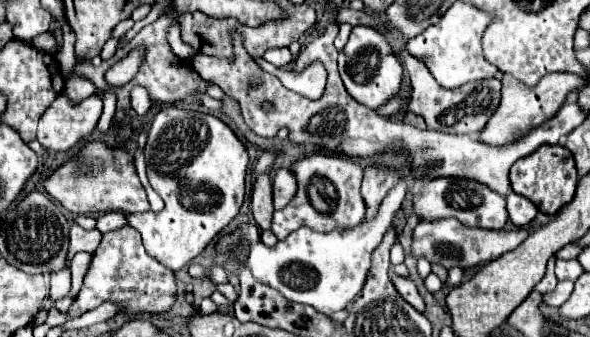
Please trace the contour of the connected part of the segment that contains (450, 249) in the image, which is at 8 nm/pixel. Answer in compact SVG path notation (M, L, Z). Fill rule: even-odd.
M450 217L438 219L438 221L420 221L414 229L414 243L412 243L412 255L420 257L424 255L430 263L438 263L446 269L452 267L474 267L480 263L488 263L490 259L496 259L508 251L512 251L516 245L520 245L530 231L518 229L518 231L492 231L492 229L468 229L468 225L462 225L460 221L454 221Z

